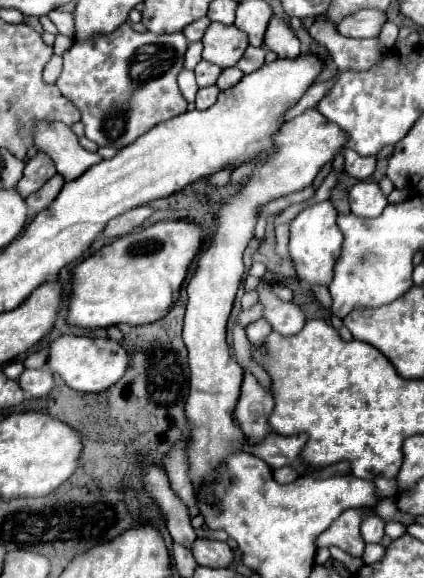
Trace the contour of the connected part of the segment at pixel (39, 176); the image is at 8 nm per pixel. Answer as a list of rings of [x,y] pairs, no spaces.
[[[36,152],[28,160],[28,164],[24,168],[24,176],[16,184],[16,190],[20,194],[24,194],[24,198],[28,198],[30,194],[38,192],[52,176],[54,176],[54,162],[44,152]]]

